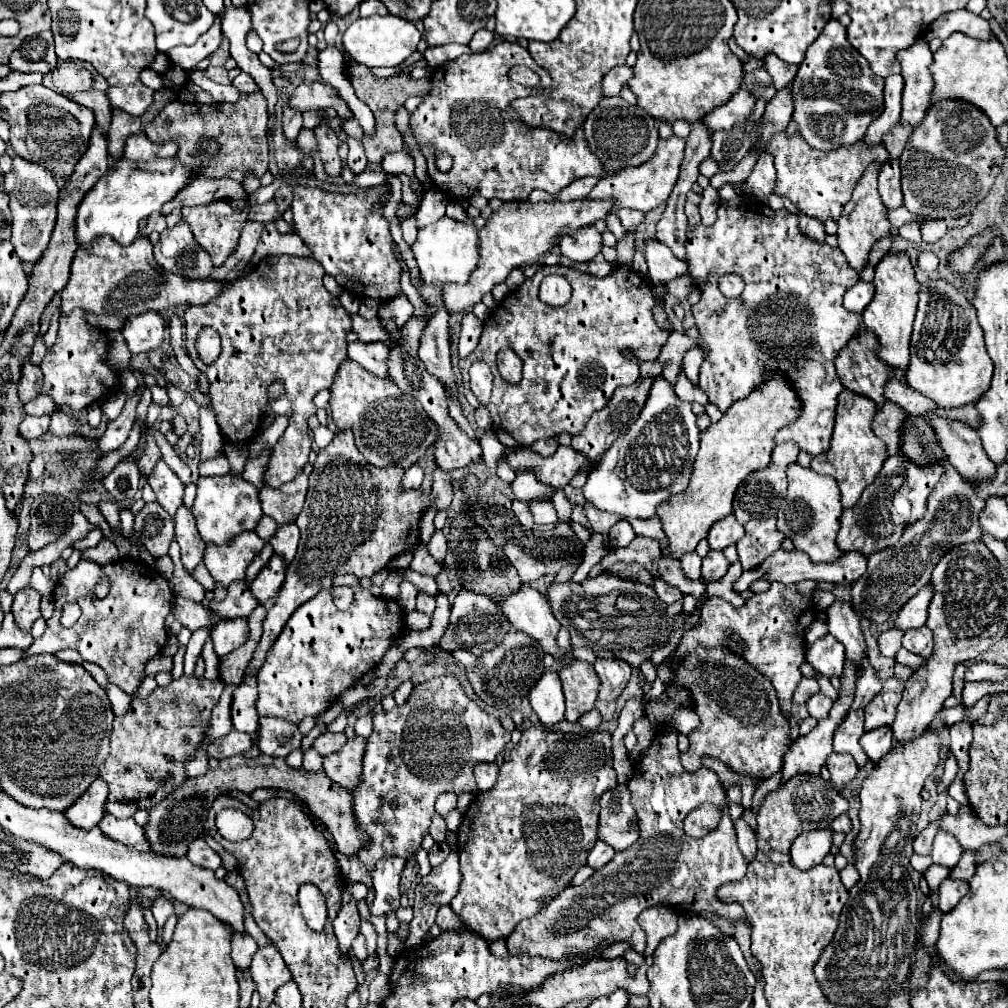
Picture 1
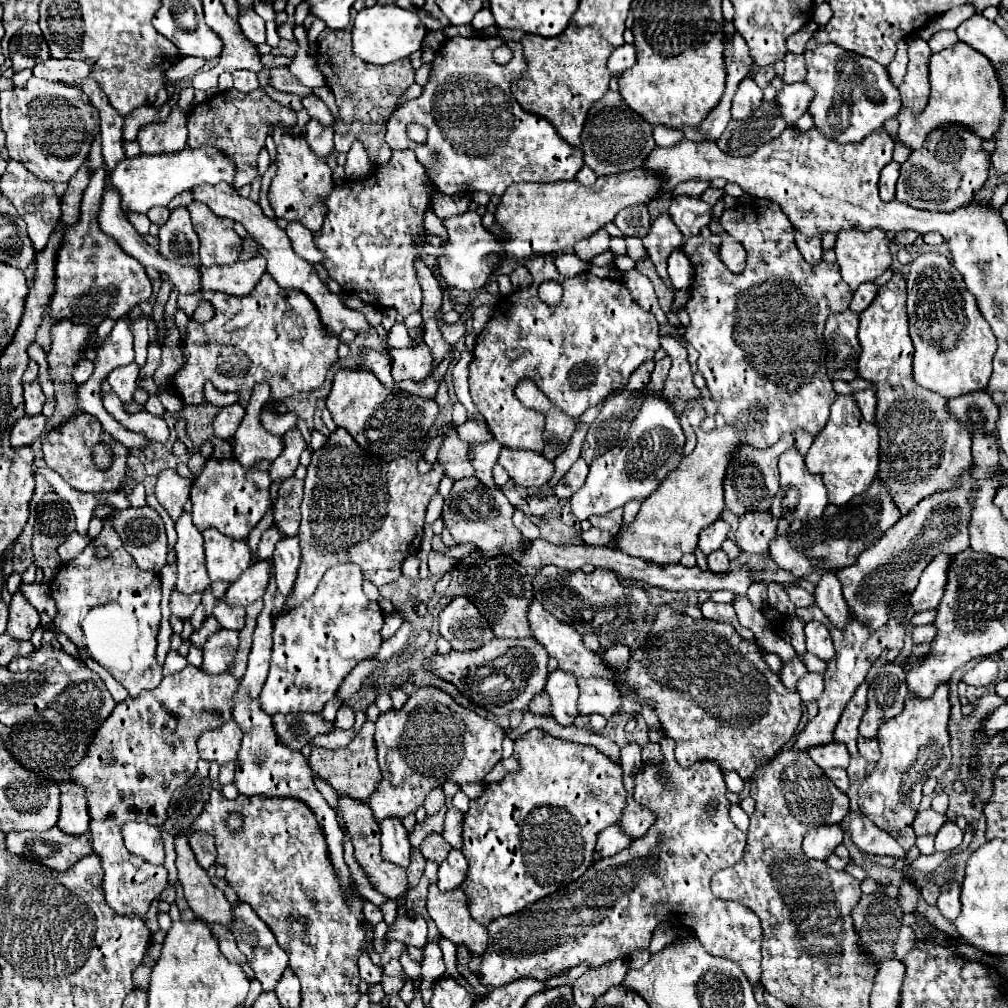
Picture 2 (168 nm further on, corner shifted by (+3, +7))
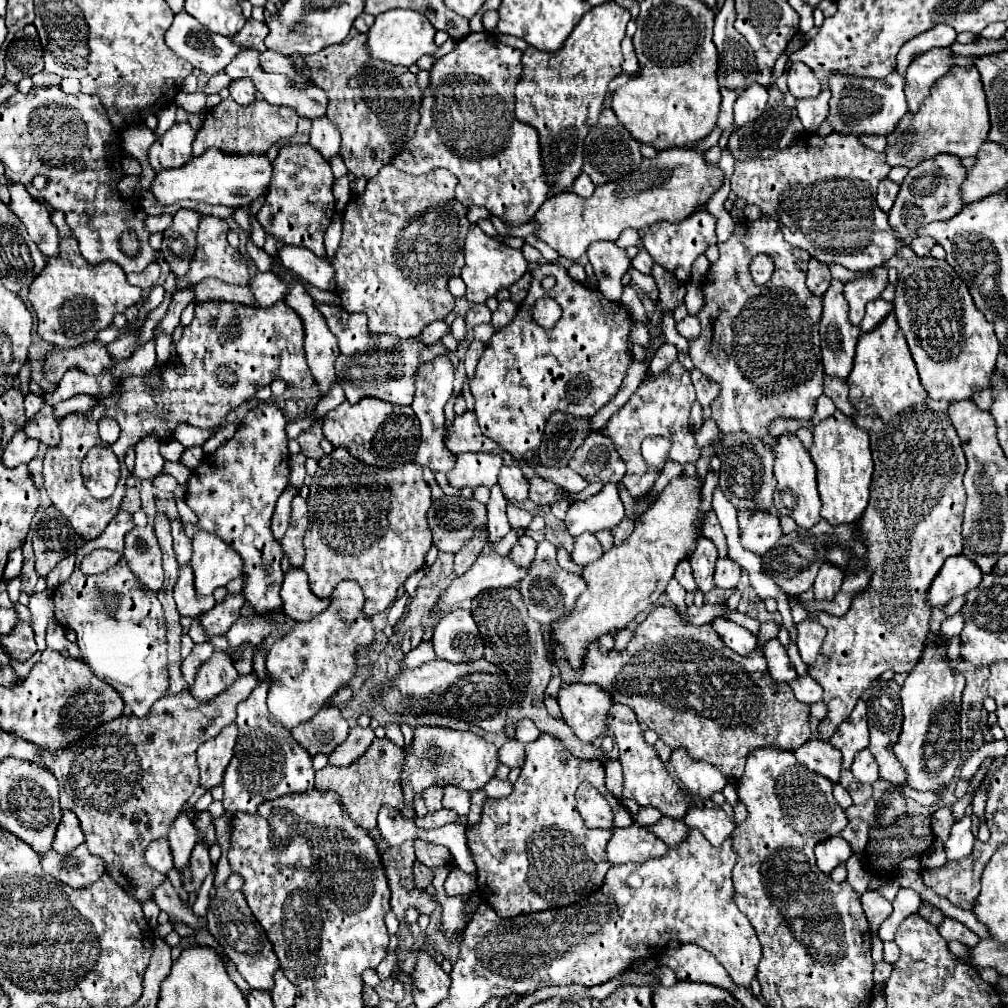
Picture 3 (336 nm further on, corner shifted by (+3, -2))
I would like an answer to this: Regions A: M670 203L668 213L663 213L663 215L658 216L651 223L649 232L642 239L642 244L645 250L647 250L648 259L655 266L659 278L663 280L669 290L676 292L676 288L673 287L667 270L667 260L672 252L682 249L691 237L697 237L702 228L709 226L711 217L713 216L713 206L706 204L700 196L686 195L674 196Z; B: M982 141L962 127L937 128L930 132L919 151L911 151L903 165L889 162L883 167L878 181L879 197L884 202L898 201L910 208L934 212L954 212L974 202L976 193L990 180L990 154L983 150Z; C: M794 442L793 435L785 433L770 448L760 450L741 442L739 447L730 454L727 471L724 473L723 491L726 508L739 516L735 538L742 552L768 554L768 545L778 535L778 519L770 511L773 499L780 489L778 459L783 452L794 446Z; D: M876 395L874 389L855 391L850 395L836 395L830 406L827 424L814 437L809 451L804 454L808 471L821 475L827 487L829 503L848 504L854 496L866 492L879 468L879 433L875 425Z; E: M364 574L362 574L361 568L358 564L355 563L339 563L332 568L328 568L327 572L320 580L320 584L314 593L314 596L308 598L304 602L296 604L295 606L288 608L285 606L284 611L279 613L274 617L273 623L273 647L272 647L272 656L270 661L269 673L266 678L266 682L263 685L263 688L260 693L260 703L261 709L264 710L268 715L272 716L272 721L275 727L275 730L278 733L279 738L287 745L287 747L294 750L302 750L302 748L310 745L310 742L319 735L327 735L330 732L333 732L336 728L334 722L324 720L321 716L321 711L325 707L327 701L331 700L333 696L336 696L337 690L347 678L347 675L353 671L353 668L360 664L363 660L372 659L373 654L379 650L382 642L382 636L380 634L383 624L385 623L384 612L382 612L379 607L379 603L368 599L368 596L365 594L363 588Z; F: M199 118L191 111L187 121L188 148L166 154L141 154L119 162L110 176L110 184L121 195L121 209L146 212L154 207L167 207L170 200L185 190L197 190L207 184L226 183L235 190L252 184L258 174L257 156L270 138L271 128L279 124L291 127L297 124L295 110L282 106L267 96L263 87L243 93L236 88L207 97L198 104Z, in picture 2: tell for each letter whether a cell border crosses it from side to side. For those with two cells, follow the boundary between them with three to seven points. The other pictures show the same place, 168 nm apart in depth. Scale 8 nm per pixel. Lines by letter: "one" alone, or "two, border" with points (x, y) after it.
A: two, border (668, 213), (671, 221), (682, 236), (681, 243), (683, 245)
B: two, border (901, 165), (895, 184), (895, 199)
C: two, border (769, 511), (747, 511), (739, 517)
D: two, border (850, 394), (860, 414), (867, 421), (874, 423)
E: two, border (319, 713), (290, 712), (274, 714), (272, 716)
F: two, border (188, 148), (210, 144), (215, 145), (228, 155), (234, 161), (235, 166), (233, 184)

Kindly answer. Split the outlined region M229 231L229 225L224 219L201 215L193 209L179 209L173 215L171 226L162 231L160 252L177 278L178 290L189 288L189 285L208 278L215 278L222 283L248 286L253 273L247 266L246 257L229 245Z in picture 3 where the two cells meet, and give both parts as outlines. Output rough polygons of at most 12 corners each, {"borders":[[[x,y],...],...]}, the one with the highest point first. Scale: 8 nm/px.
{"borders":[[[179,209],[160,252],[177,279],[195,258],[201,213]],[[201,216],[197,250],[178,290],[208,278],[248,286],[246,257],[224,219]]]}

